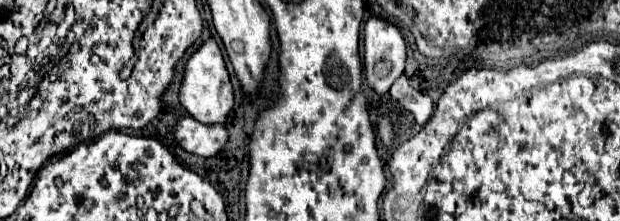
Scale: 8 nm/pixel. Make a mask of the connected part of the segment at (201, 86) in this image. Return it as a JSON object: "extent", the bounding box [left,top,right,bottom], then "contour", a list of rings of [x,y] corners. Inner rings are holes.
{"extent":[180,39,234,125],"contour":[[[208,39],[186,63],[184,81],[180,87],[180,103],[184,109],[204,125],[224,125],[228,121],[228,113],[234,105],[234,91],[230,83],[230,75],[226,71],[222,51],[214,39]]]}

